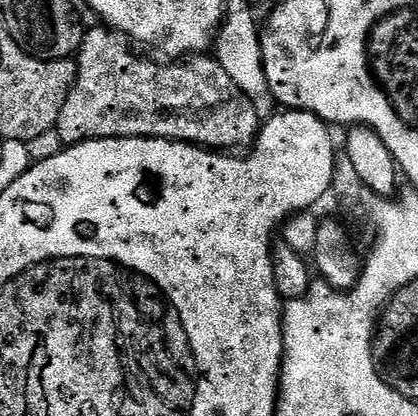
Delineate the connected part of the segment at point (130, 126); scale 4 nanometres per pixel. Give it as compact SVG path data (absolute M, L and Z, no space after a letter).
M106 26L98 27L99 28L88 27L83 33L83 41L77 53L75 81L69 90L69 94L65 98L65 106L61 106L57 133L59 132L60 138L64 140L62 142L64 145L84 144L90 140L133 138L134 136L144 136L145 138L153 138L154 140L183 140L187 144L197 144L201 148L210 148L212 150L243 150L248 146L254 145L255 138L258 136L261 127L259 112L253 106L251 99L241 90L241 86L237 86L237 82L233 82L233 78L229 78L229 74L225 74L225 69L215 61L214 55L192 54L186 57L182 62L163 62L167 64L158 64L157 61L150 60L147 56L138 56L138 54L135 53L135 51L137 51L136 45L128 40L123 33L116 32L114 28L108 28Z

